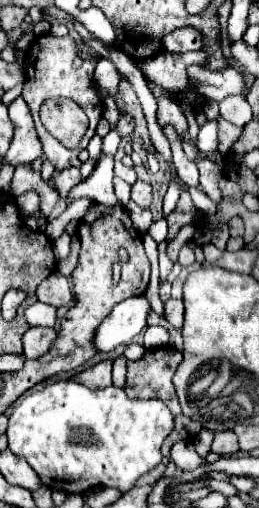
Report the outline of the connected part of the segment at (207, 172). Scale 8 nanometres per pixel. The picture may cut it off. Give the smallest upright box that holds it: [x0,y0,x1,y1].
[196,156,222,204]

